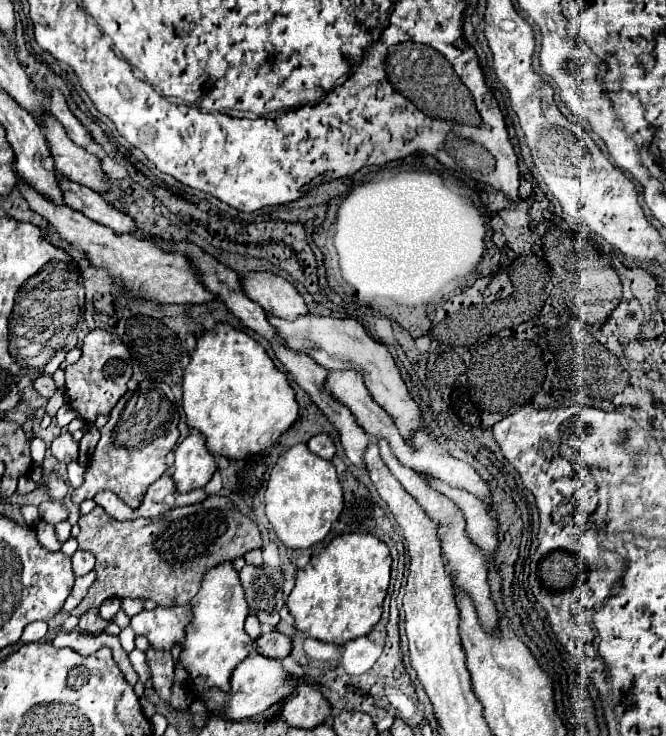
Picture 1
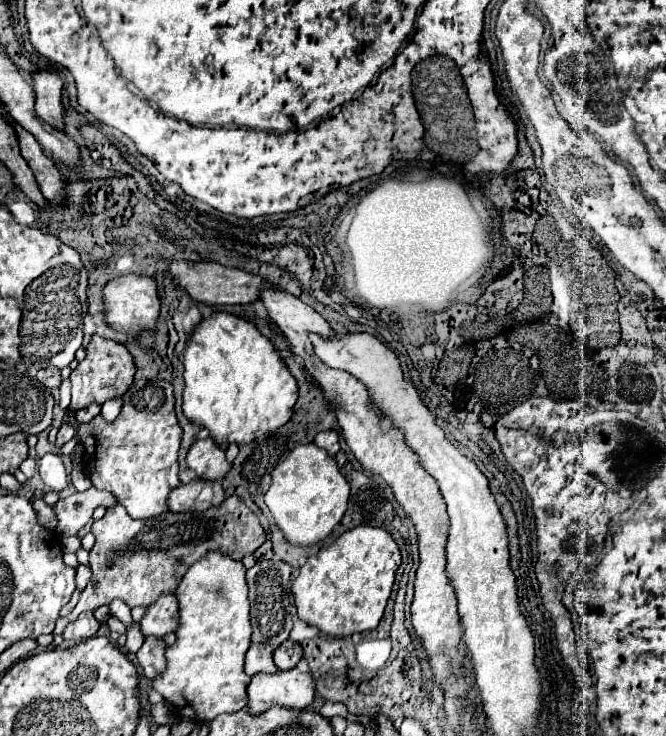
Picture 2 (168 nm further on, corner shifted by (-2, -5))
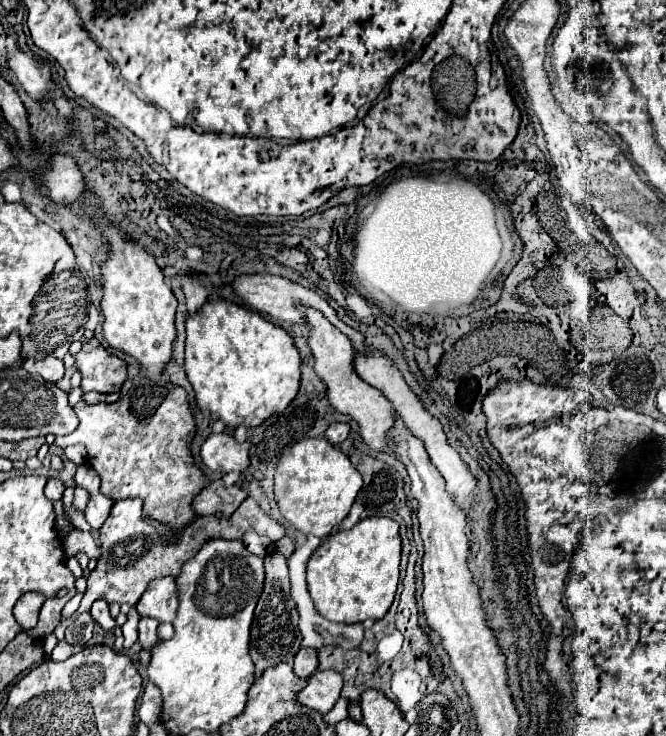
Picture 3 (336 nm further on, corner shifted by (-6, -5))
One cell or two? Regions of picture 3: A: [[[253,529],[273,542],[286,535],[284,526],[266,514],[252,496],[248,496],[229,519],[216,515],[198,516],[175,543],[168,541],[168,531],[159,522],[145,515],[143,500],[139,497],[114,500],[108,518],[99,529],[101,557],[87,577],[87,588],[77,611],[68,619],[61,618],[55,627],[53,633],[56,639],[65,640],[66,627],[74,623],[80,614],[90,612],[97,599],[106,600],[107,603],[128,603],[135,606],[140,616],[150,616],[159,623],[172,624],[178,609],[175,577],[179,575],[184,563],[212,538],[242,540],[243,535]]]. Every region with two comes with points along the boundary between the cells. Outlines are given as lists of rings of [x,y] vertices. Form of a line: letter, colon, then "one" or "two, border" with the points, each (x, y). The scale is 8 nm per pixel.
A: two, border (174, 577), (166, 575), (155, 578), (141, 593), (135, 606)

